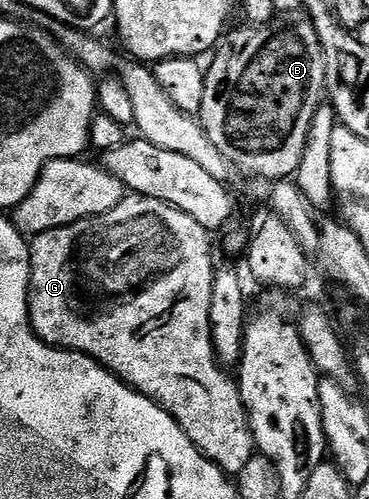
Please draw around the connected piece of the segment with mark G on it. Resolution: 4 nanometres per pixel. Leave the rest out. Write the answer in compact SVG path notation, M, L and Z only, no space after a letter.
M127 195L114 209L98 217L85 217L82 221L36 234L29 245L29 321L42 341L58 349L86 353L88 357L99 362L104 369L110 369L120 381L124 381L132 389L137 390L144 397L149 397L159 407L163 407L163 411L167 411L167 415L171 415L171 419L175 419L175 423L183 427L187 439L195 443L195 447L208 461L215 462L225 473L235 475L243 471L243 466L257 452L257 444L241 398L241 386L234 378L232 381L225 374L228 372L219 364L217 353L213 350L211 287L215 264L213 265L213 245L209 242L209 237L211 237L210 230L204 229L198 221L191 219L191 215L159 199L136 195Z

